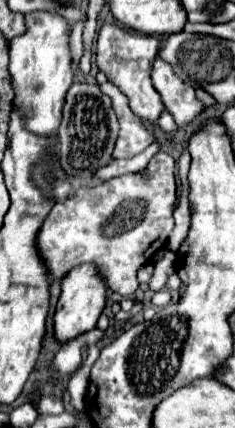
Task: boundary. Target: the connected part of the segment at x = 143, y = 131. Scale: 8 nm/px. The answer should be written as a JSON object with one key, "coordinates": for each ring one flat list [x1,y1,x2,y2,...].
{"coordinates":[[110,82,100,84,100,90,106,96,110,96,112,108,120,122,120,134,118,134,112,158,132,158,132,156,140,154,142,150,146,150,154,142,154,136,152,136,150,128,146,128,146,124,128,110,126,96,122,96,120,90]]}

